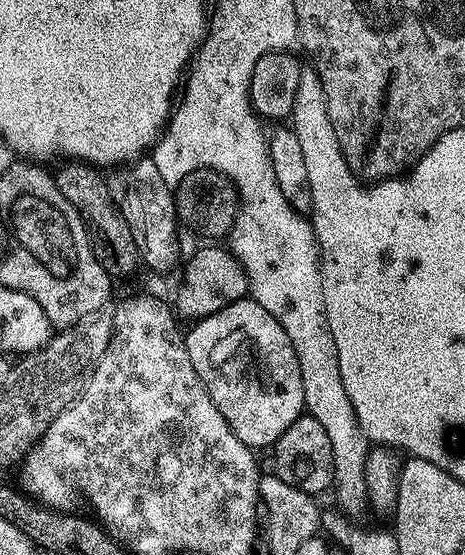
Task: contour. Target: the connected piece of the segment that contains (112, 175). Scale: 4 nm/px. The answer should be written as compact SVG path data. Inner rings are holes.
M141 156L131 164L112 168L106 174L110 196L120 209L122 220L130 228L130 236L134 236L136 252L141 263L144 262L152 270L168 270L176 262L176 199L173 187L169 186L150 156Z

